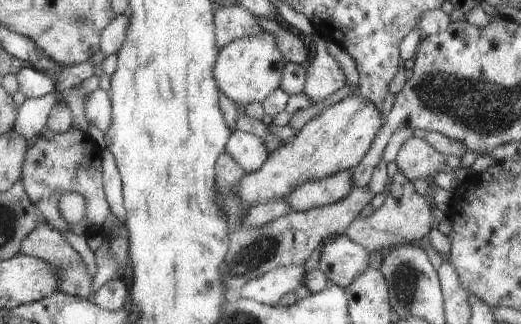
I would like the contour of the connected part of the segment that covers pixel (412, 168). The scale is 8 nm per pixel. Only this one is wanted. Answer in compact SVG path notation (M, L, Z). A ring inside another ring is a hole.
M411 137L401 145L396 161L399 171L415 182L417 179L428 181L429 177L437 176L441 170L450 169L445 164L446 158L424 139Z

